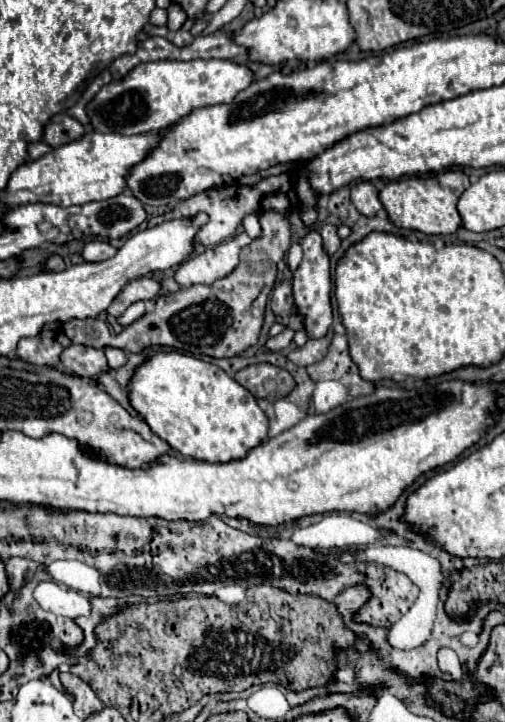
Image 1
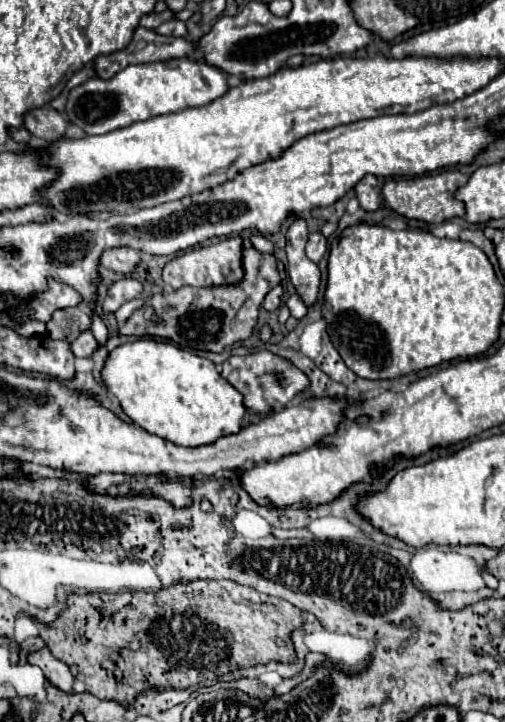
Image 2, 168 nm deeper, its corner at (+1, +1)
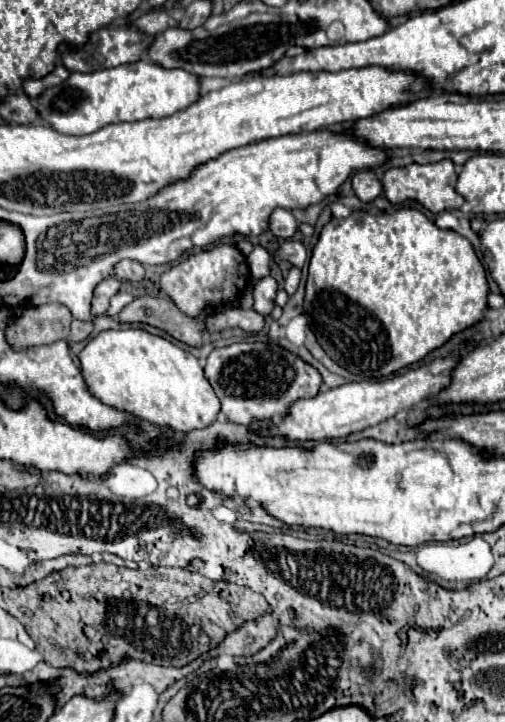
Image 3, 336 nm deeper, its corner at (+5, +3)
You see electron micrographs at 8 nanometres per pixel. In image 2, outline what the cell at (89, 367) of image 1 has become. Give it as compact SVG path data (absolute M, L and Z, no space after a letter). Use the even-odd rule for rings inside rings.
M84 330L84 332L72 342L72 352L74 352L76 356L88 358L96 348L98 348L98 342L94 340L94 336L92 336L90 330Z

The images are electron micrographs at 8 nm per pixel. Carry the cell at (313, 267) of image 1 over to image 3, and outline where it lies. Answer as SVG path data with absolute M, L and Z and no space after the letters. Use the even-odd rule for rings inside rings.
M278 208L272 212L270 216L270 230L272 234L278 234L280 238L292 238L298 230L298 222L296 218L292 216L290 210L284 210L284 208Z

